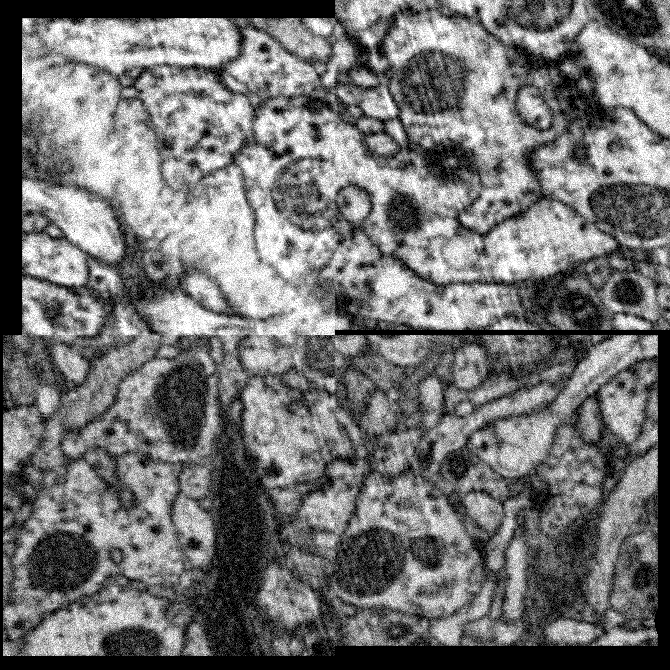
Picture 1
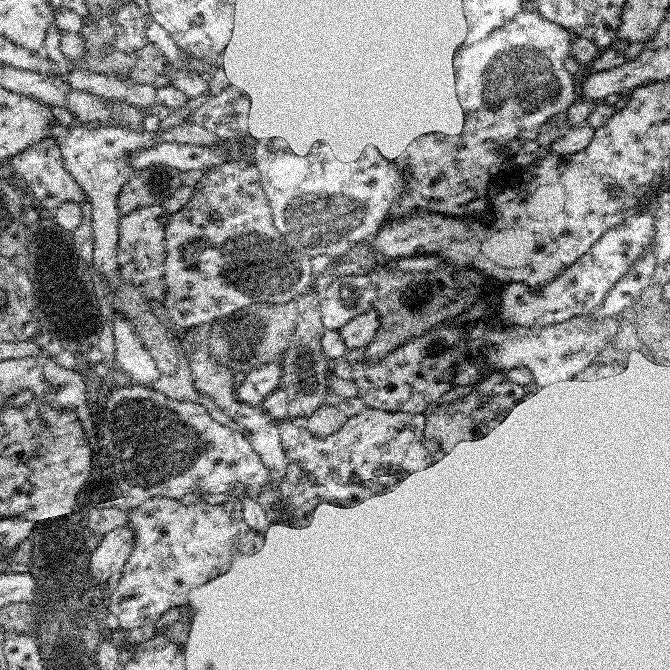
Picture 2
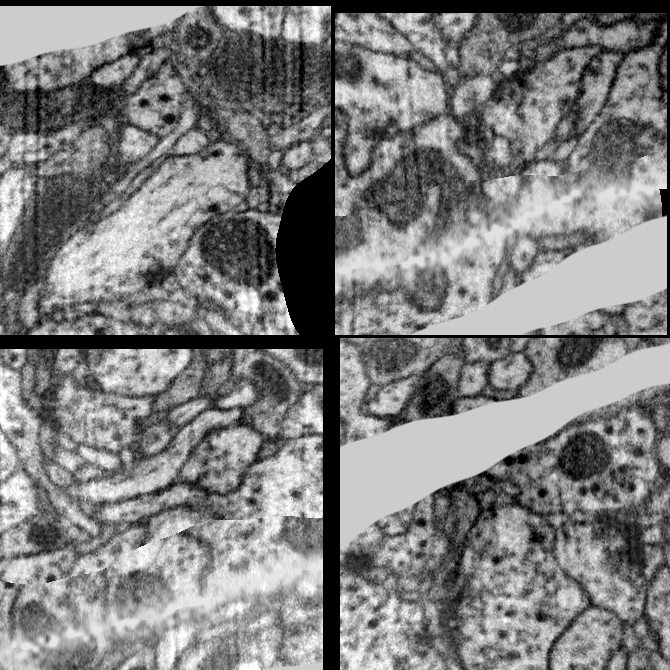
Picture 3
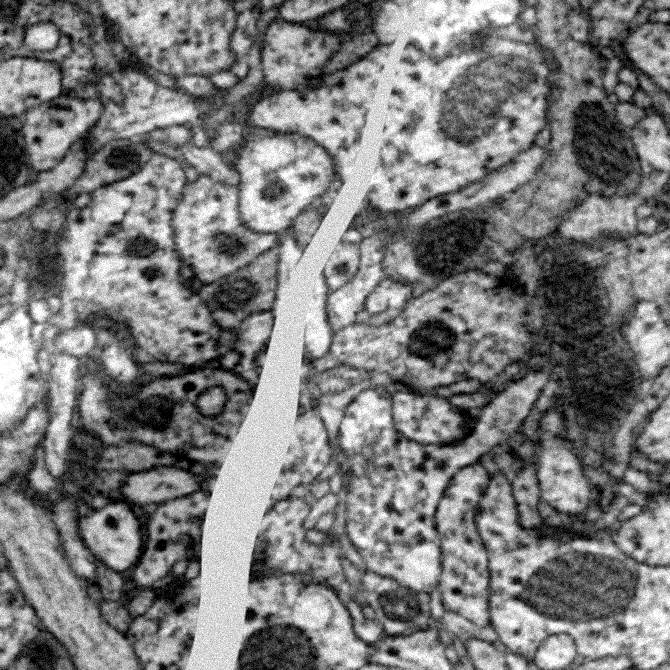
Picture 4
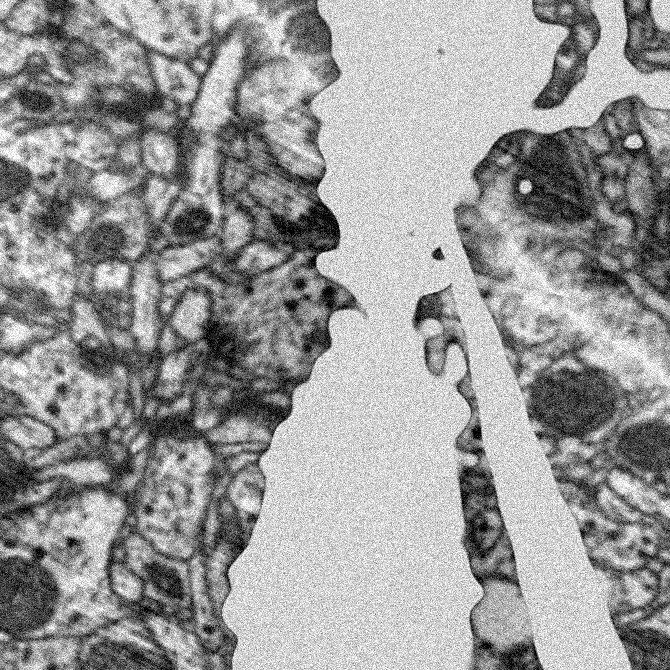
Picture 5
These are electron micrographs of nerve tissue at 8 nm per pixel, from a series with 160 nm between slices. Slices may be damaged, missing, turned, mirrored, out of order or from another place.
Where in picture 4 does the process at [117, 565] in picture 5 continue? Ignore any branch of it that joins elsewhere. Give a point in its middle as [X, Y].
[194, 526]

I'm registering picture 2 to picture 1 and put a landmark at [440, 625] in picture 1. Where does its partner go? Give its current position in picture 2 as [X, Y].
[192, 328]

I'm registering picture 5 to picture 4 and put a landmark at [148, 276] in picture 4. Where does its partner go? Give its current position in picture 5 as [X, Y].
[10, 211]

